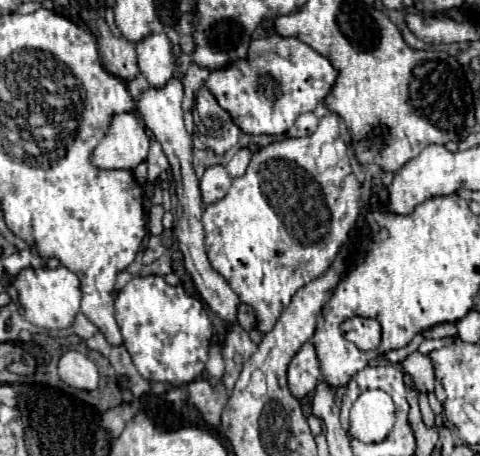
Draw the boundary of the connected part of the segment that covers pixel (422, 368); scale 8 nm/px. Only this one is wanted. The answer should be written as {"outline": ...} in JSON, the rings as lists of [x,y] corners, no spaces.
{"outline":[[[414,352],[402,362],[402,368],[412,376],[418,392],[434,392],[434,370],[428,356]]]}

